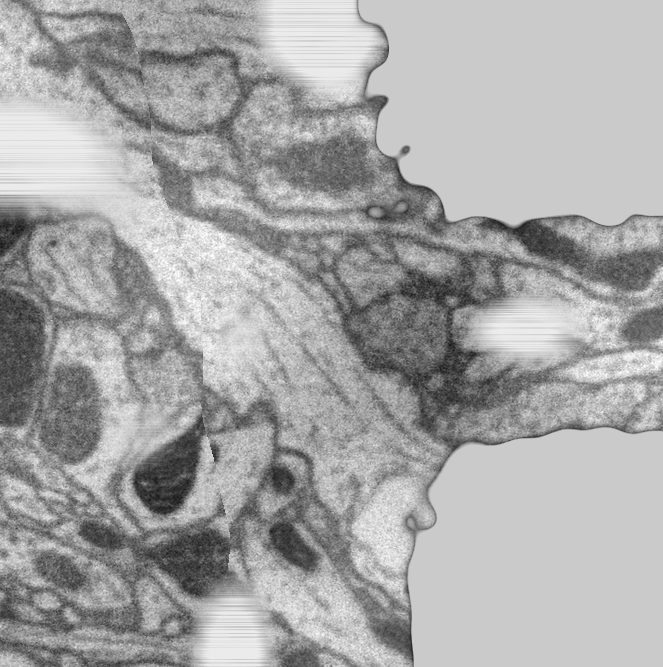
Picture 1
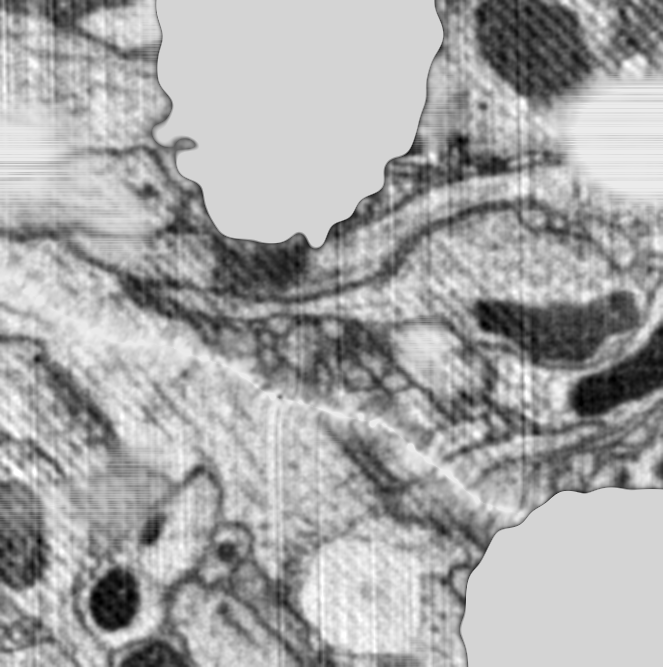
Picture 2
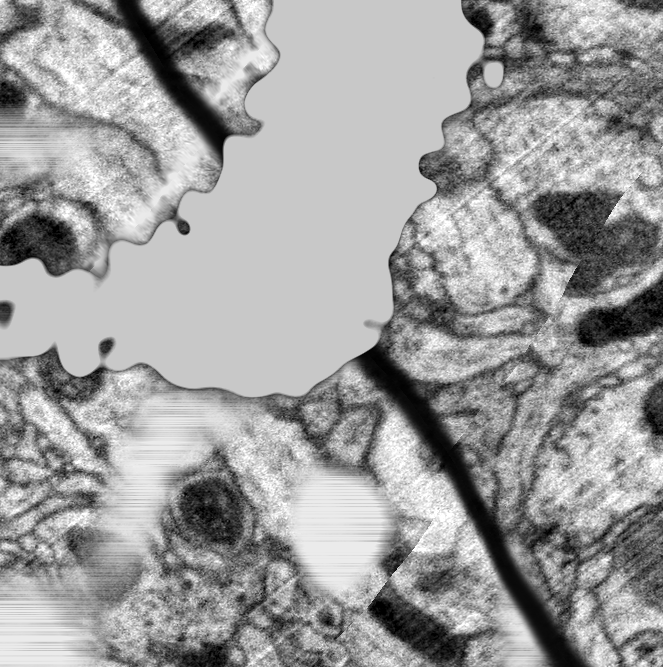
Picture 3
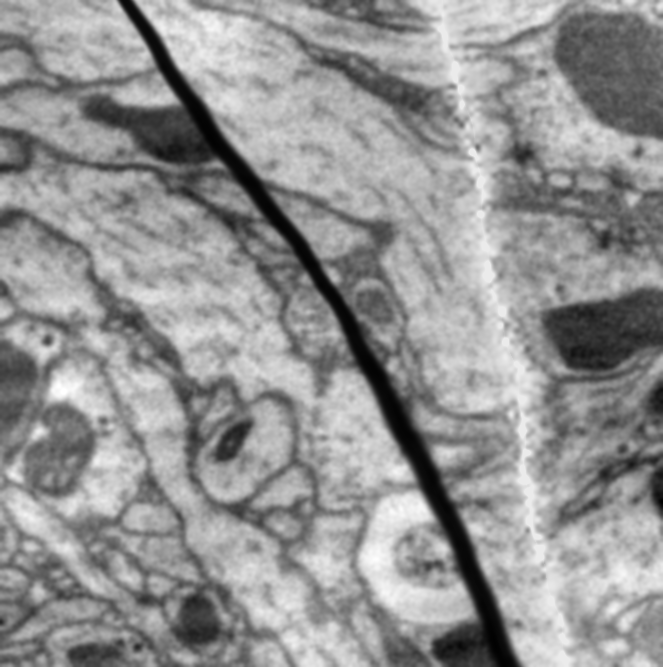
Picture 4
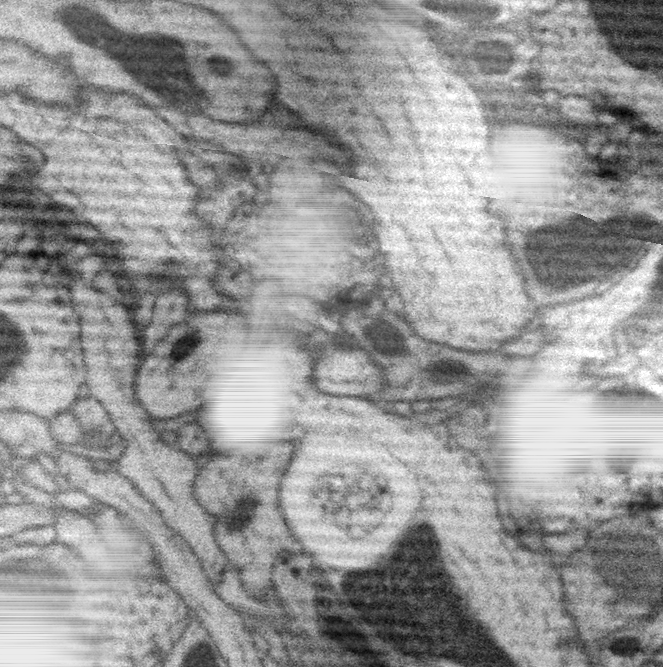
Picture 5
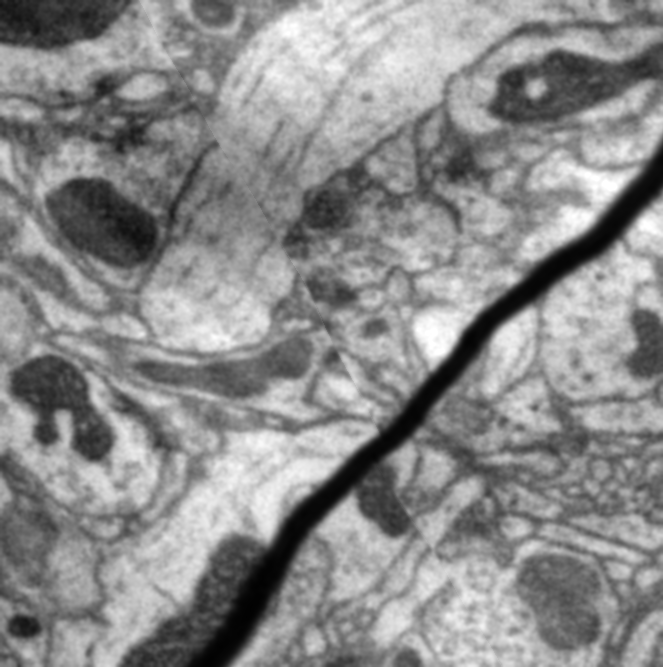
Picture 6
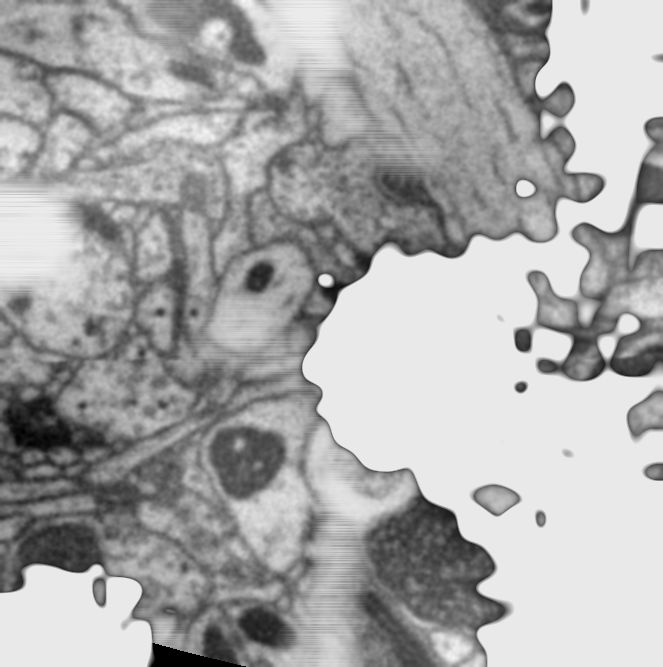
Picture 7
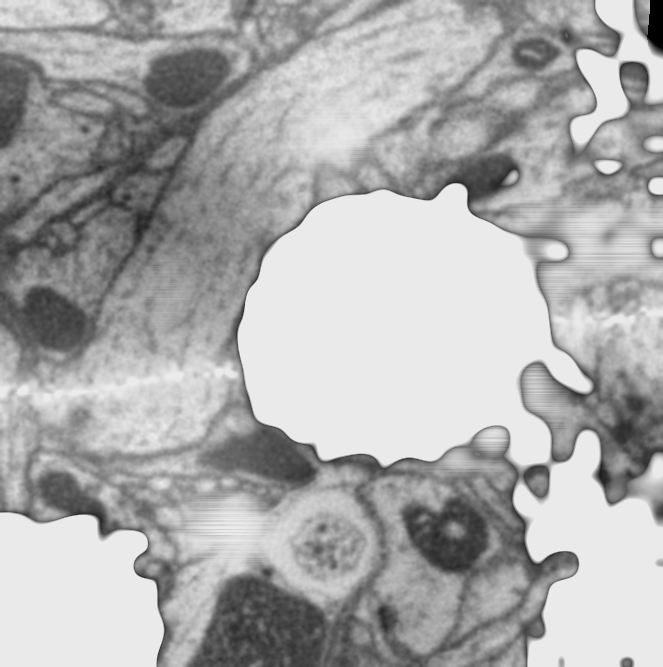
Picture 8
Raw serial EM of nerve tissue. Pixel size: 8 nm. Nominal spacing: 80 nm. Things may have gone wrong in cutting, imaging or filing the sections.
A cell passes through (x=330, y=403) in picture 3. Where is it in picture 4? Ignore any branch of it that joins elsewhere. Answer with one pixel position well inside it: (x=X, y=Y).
(x=285, y=525)

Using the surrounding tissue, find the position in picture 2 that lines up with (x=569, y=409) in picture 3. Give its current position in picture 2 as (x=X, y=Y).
(x=574, y=481)

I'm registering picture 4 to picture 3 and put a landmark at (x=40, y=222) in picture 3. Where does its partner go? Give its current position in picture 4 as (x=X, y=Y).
(x=6, y=350)

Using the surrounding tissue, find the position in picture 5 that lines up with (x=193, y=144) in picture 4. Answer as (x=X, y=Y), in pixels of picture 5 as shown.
(x=173, y=75)

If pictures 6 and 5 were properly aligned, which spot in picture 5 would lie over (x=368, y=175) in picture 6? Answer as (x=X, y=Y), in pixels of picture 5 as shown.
(x=316, y=182)

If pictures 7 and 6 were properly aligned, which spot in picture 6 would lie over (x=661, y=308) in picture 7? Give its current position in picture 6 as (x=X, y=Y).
(x=63, y=322)

